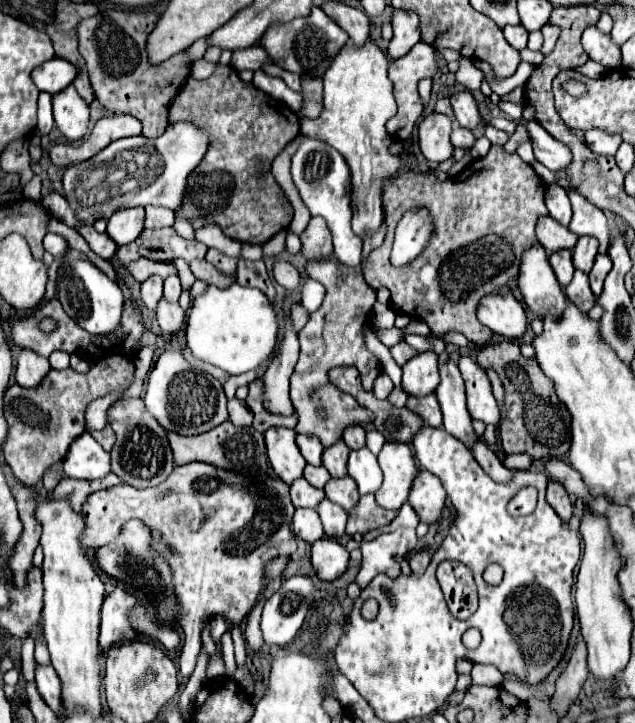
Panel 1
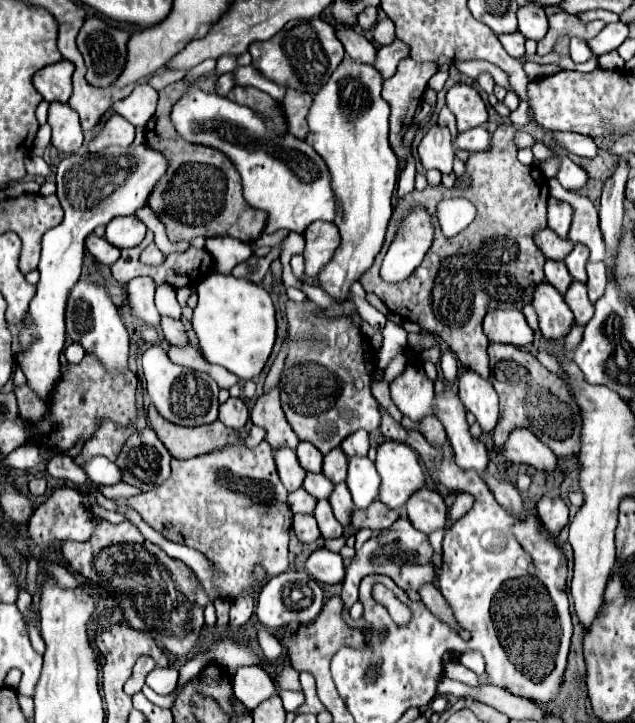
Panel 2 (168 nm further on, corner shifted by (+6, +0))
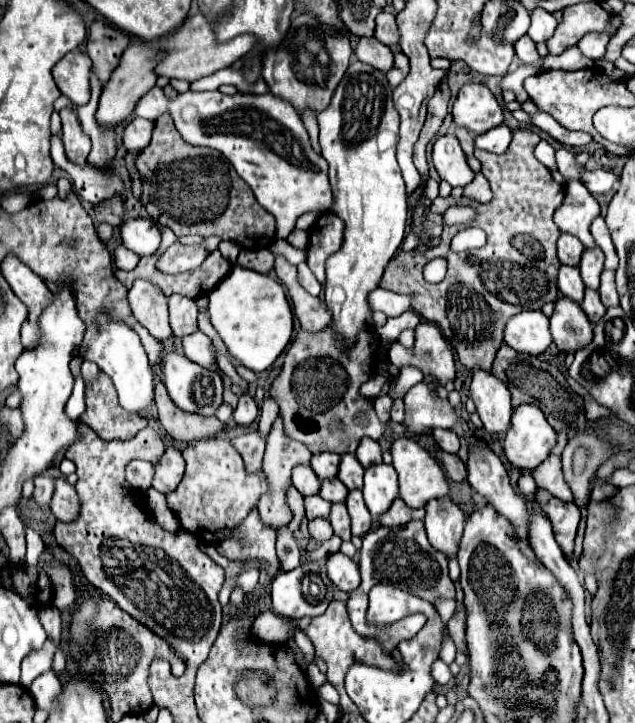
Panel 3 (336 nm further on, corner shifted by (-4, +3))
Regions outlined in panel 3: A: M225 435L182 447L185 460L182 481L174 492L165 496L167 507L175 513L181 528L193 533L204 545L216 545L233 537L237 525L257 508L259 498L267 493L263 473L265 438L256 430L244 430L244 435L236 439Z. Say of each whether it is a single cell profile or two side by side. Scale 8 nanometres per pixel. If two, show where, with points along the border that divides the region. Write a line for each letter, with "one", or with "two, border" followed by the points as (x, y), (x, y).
A: two, border (231, 437), (230, 442), (241, 457), (245, 469), (249, 473), (262, 472)

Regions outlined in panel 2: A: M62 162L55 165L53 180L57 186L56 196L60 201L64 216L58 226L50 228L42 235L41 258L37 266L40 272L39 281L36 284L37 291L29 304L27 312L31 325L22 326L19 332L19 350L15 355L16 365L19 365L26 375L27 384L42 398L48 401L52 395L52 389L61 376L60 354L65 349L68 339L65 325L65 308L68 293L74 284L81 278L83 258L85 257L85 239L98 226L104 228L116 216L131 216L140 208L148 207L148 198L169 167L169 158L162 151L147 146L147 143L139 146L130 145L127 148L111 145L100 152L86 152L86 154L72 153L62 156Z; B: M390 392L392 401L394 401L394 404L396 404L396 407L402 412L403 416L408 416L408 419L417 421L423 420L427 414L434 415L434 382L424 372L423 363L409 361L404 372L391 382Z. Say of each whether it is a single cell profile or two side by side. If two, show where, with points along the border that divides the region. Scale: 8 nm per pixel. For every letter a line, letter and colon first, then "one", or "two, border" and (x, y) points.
A: one
B: one

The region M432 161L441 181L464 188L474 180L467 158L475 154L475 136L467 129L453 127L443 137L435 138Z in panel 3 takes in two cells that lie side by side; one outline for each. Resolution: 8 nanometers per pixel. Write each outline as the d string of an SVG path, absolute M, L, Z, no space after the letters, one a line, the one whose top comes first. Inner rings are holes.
M453 127L452 132L458 138L466 158L472 157L475 154L475 136L473 133L461 127Z
M452 130L434 141L432 161L441 181L453 188L469 185L475 173L468 167L466 154Z

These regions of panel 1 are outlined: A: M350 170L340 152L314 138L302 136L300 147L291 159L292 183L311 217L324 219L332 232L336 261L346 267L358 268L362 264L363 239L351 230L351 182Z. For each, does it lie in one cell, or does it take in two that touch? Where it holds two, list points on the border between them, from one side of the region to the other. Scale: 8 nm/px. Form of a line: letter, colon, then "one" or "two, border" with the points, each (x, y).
A: one

